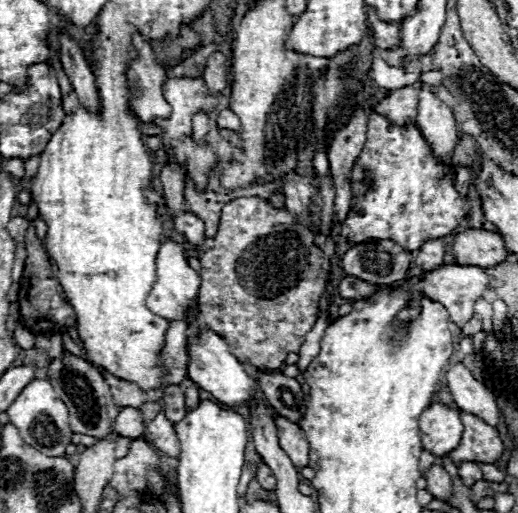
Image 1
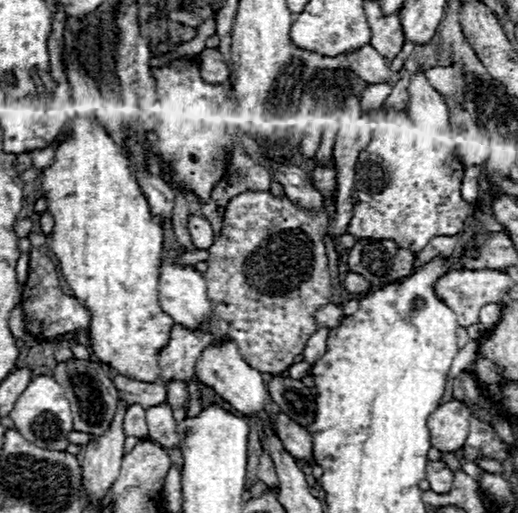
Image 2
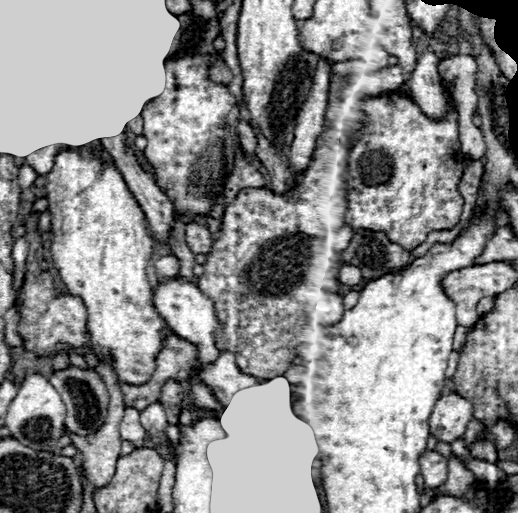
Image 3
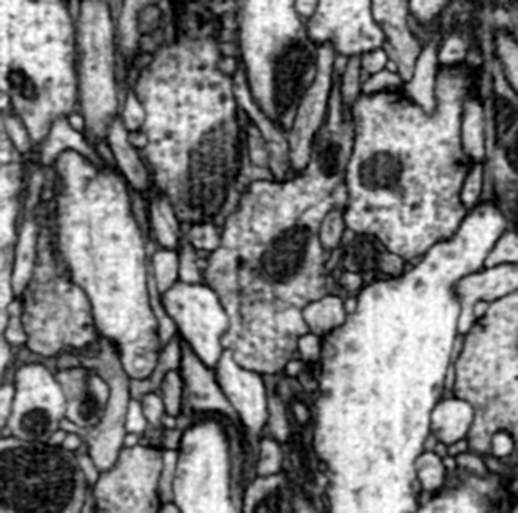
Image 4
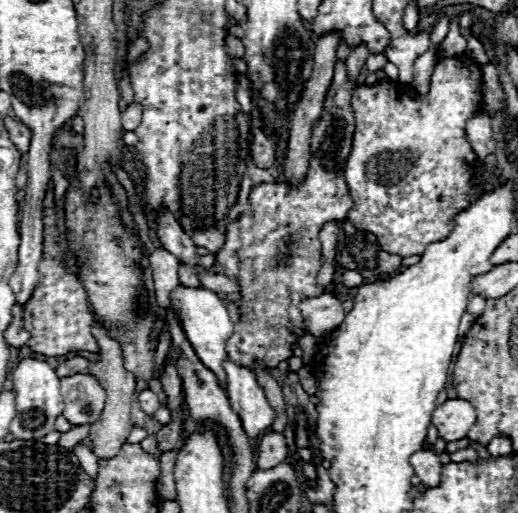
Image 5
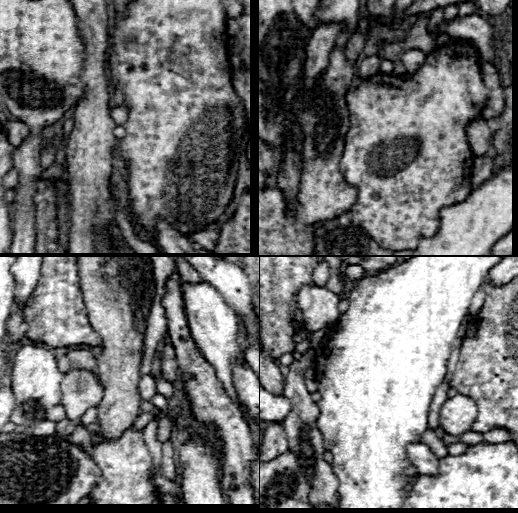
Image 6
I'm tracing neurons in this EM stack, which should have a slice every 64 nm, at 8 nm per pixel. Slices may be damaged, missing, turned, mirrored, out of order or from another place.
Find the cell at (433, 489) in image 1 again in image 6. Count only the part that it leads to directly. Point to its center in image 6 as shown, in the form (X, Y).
(423, 458)

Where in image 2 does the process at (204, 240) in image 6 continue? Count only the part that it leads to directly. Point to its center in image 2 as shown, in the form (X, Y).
(202, 236)

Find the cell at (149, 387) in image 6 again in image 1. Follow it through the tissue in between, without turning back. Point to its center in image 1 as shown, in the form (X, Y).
(160, 430)

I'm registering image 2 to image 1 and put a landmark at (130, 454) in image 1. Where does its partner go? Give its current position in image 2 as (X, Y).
(134, 455)

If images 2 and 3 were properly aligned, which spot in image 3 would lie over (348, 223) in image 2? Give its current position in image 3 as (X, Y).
(344, 216)

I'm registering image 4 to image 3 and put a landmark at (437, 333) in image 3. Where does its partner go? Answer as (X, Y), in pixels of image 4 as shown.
(436, 338)

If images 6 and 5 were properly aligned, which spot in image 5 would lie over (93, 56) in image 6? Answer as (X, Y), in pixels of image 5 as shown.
(102, 60)

